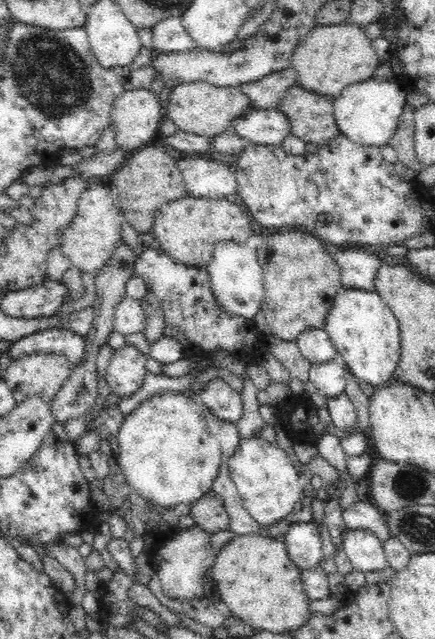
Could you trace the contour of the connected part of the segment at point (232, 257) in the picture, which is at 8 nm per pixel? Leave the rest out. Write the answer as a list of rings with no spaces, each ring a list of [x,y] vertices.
[[[222,241],[216,244],[212,258],[205,268],[209,272],[210,289],[218,307],[230,315],[246,319],[253,319],[261,311],[264,299],[263,268],[246,243]]]

